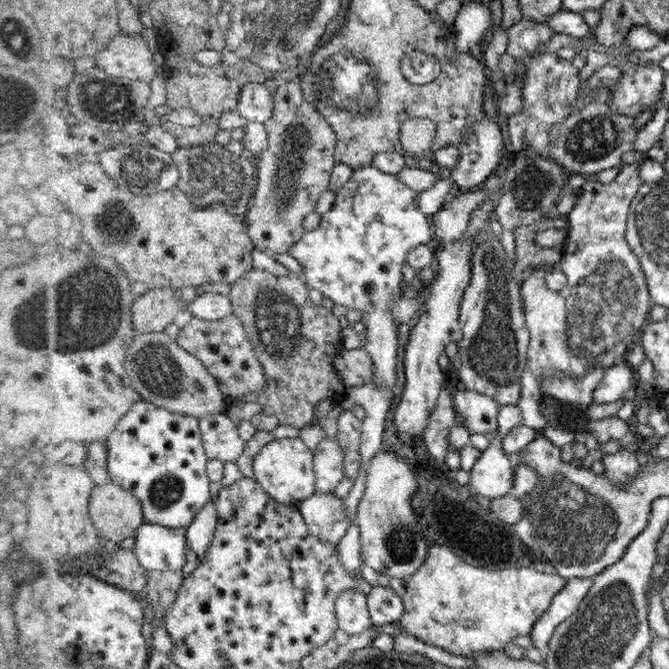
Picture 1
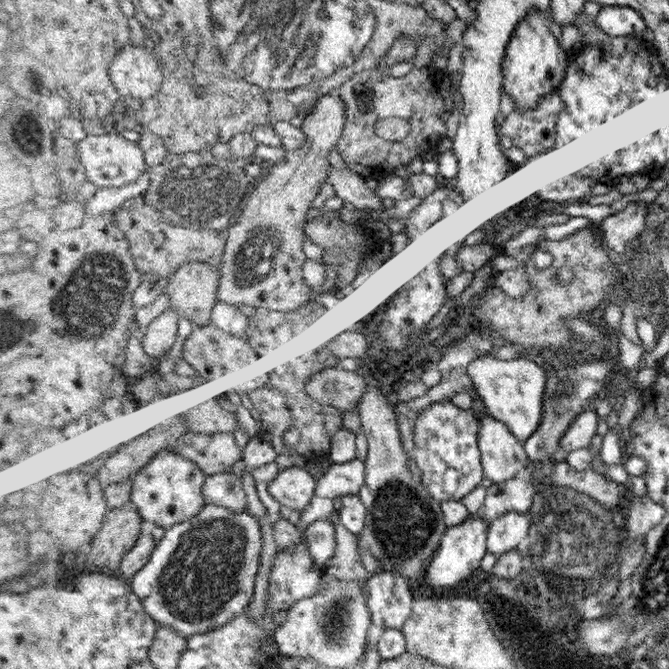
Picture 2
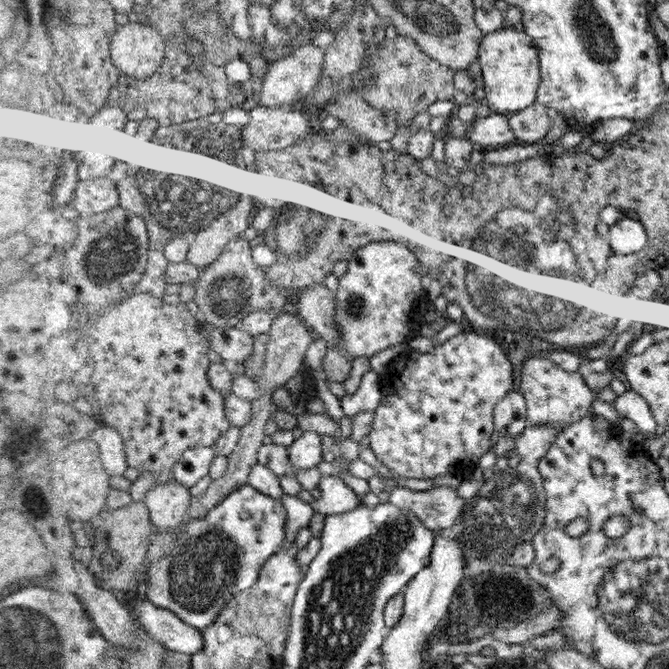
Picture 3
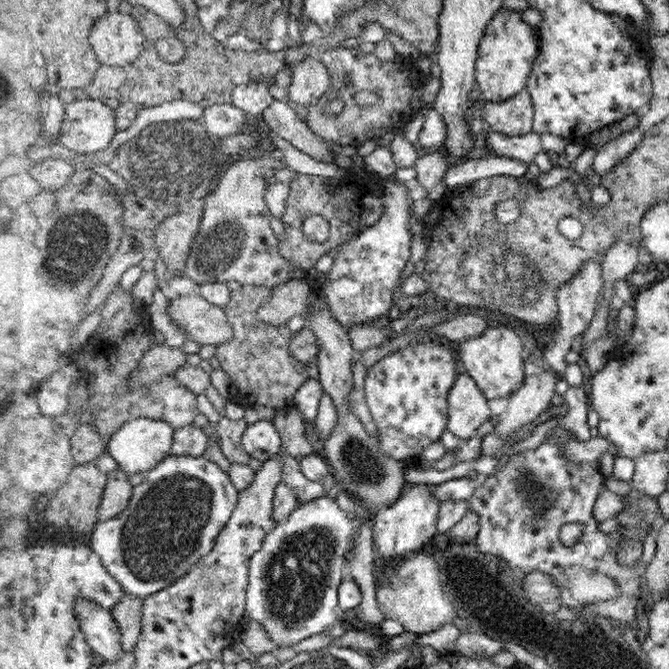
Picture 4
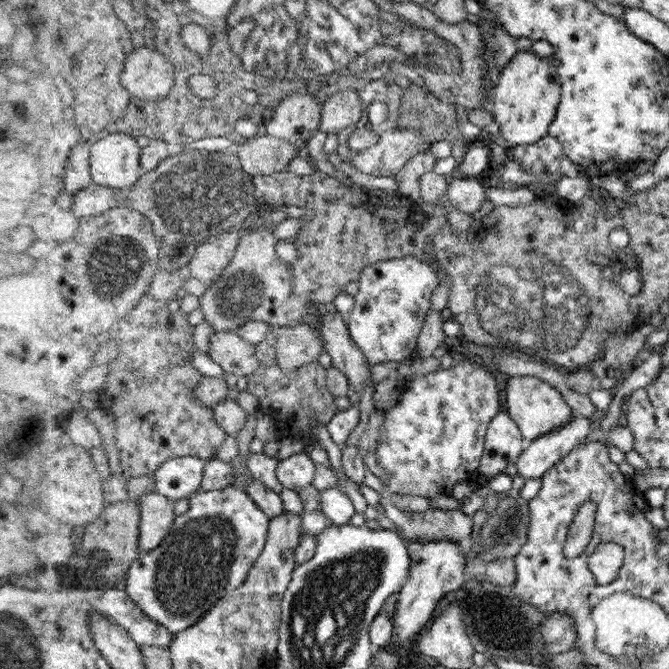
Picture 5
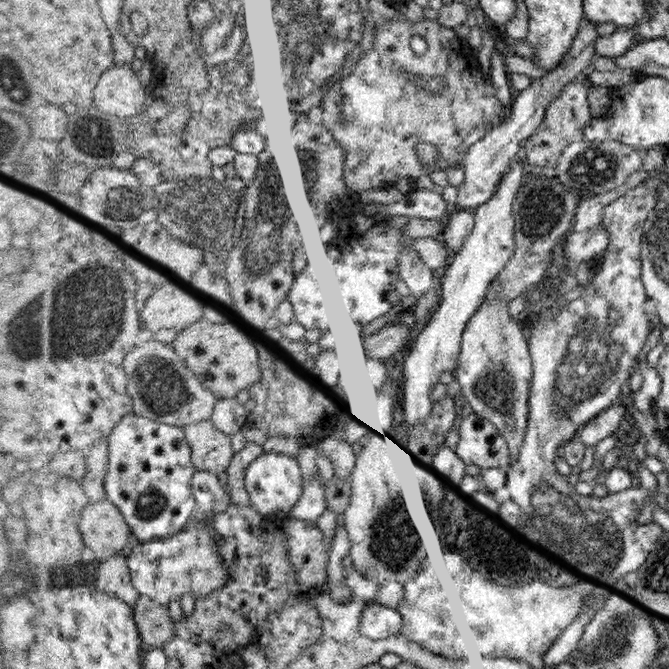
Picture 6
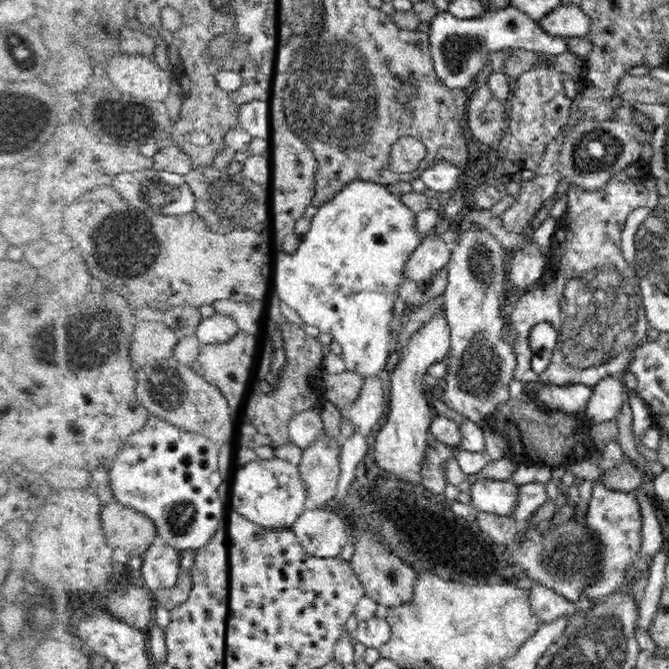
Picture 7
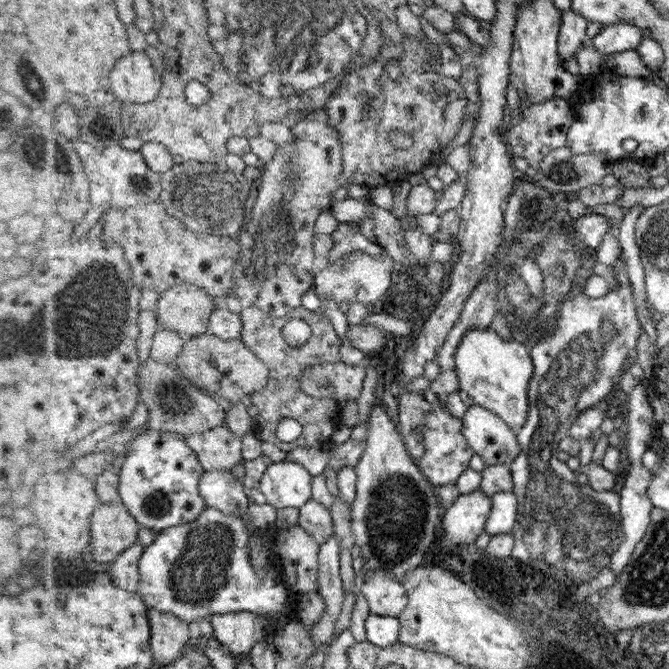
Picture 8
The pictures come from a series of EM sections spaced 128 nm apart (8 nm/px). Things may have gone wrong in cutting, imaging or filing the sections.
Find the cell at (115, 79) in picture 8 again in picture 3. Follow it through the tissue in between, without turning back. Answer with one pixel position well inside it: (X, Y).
(139, 49)

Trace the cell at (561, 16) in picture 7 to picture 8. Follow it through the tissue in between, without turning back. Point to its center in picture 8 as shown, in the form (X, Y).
(605, 0)

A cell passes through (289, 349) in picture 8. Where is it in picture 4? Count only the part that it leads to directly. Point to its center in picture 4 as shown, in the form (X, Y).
(260, 364)

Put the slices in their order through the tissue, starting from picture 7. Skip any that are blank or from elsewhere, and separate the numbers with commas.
7, 1, 6, 8, 2, 4, 5, 3

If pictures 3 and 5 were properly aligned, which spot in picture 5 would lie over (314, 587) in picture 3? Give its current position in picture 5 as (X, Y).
(302, 595)

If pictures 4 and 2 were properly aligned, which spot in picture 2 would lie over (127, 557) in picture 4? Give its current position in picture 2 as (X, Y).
(162, 599)

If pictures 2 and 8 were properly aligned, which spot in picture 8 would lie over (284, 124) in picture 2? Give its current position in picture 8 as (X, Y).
(287, 129)

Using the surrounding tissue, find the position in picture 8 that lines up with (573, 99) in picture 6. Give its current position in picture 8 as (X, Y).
(556, 102)

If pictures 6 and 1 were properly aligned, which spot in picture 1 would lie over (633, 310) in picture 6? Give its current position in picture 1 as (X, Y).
(626, 286)

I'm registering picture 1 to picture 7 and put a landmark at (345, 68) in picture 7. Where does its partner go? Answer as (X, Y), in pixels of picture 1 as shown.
(356, 47)

